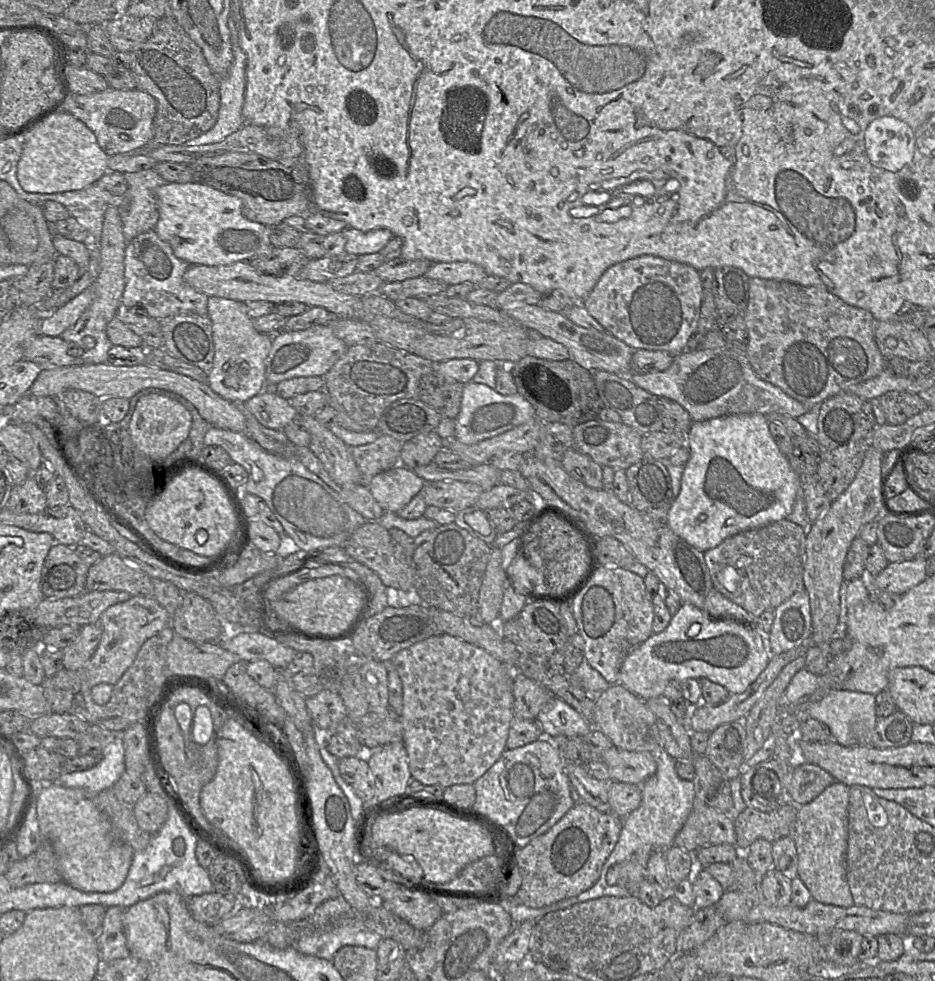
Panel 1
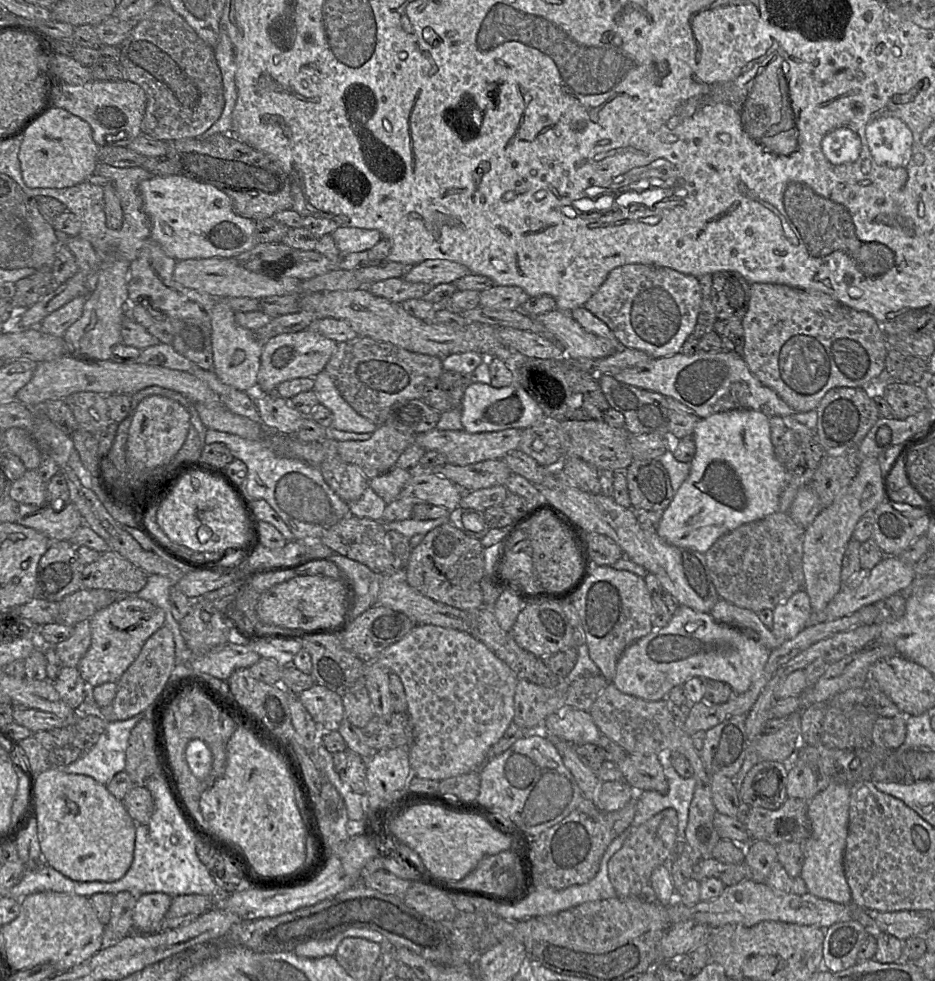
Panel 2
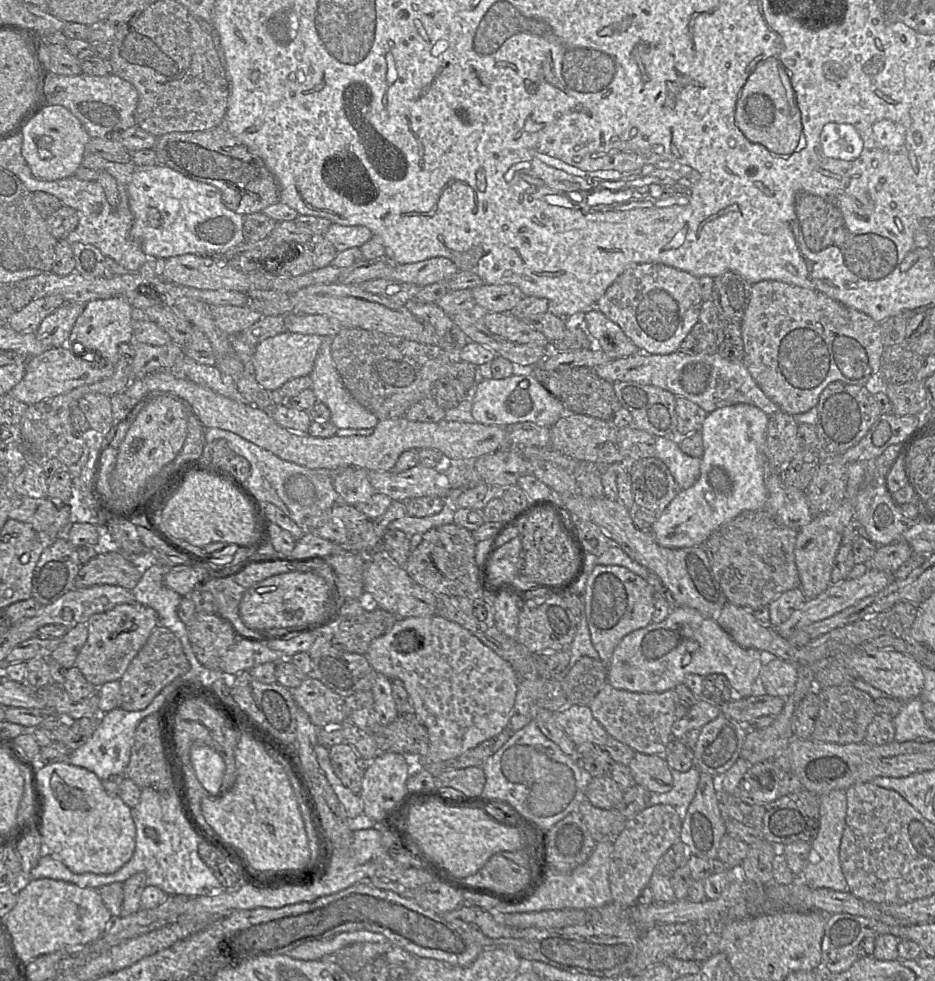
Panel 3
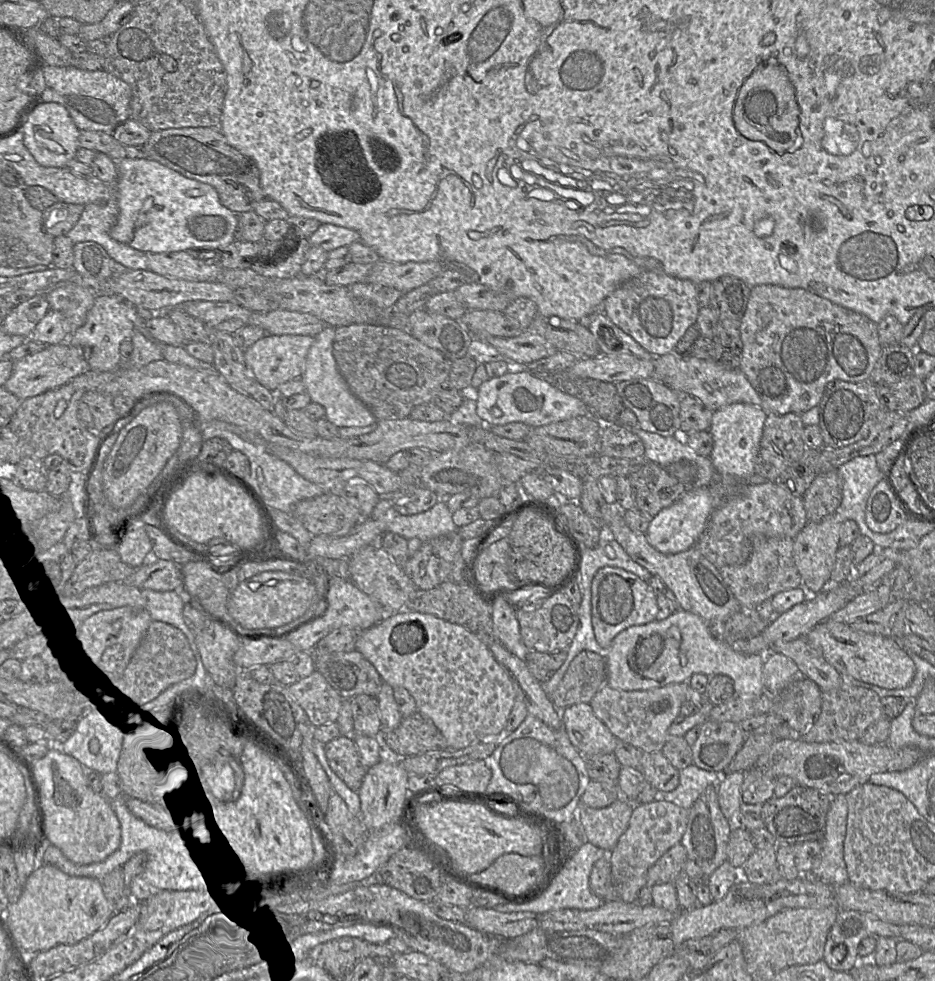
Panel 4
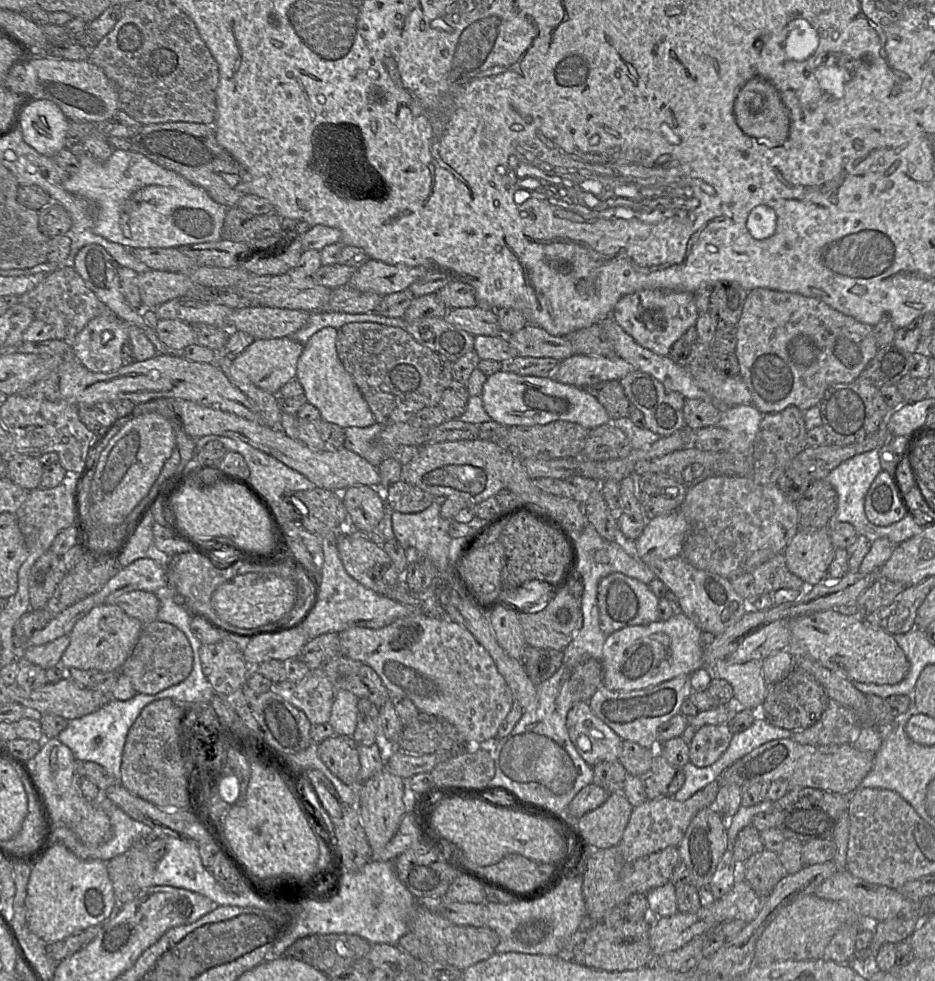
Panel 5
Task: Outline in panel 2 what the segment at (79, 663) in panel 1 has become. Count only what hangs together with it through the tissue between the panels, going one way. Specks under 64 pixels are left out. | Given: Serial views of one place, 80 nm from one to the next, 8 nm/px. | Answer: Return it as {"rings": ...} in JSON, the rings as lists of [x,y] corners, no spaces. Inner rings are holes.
{"rings":[[[84,620],[73,626],[73,634],[54,646],[65,667],[77,667],[91,645],[90,621]]]}

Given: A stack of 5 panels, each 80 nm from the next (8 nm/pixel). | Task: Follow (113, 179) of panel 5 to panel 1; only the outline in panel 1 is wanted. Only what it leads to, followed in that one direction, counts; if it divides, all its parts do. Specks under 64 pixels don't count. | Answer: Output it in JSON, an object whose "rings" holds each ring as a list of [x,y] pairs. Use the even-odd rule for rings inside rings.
{"rings":[[[197,182],[165,183],[156,189],[159,219],[154,231],[167,242],[175,256],[189,265],[226,266],[236,262],[248,262],[265,254],[274,246],[269,239],[269,228],[253,222],[242,214],[242,202],[213,187]]]}

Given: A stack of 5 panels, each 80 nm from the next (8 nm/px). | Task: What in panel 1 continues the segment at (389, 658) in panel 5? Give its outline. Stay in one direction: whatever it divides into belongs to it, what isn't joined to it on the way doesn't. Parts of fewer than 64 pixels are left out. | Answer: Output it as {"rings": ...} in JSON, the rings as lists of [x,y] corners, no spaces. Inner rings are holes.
{"rings":[[[439,633],[437,635],[431,636],[410,646],[409,648],[399,651],[391,659],[388,666],[393,666],[395,668],[402,681],[403,708],[400,715],[403,724],[402,743],[408,755],[408,766],[411,777],[423,785],[440,785],[443,788],[456,784],[474,784],[478,778],[480,778],[487,770],[492,767],[492,765],[506,750],[506,741],[508,738],[509,728],[511,721],[515,717],[513,712],[514,672],[507,665],[501,663],[491,656],[483,648],[477,647],[445,633]]]}

